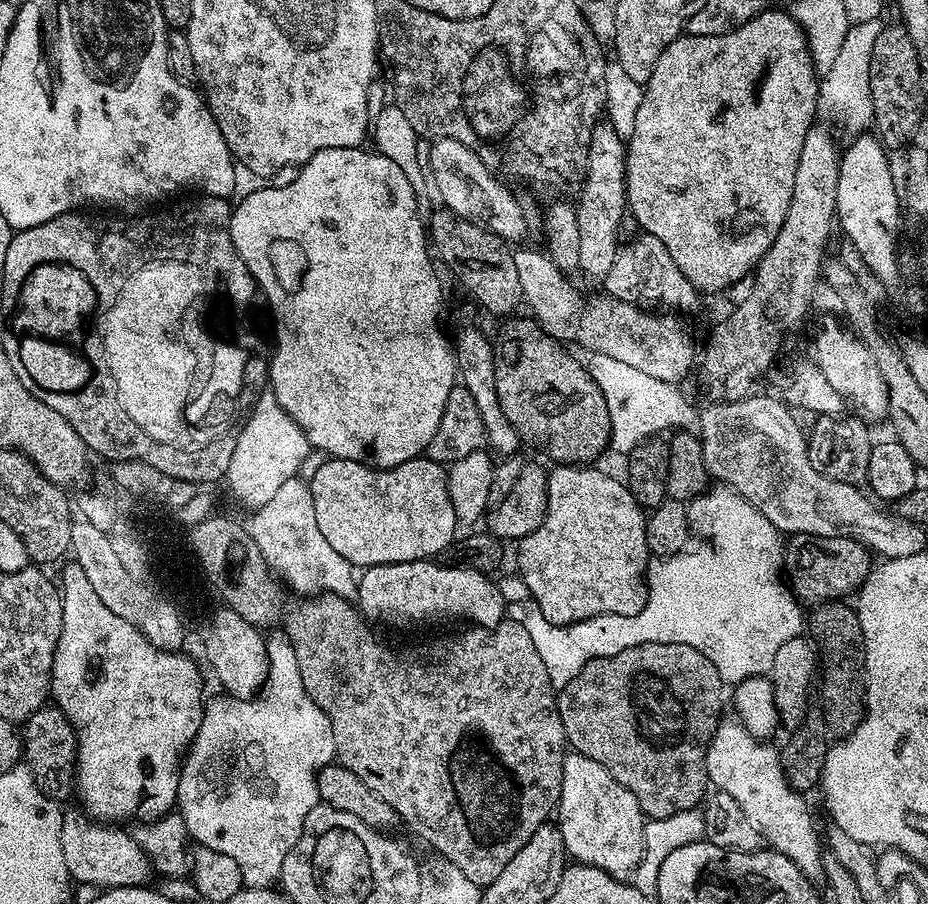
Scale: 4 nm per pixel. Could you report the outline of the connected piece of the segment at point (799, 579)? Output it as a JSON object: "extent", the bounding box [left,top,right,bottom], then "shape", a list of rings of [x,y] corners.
{"extent":[783,535,873,597],"shape":[[[793,535],[784,549],[783,571],[797,597],[830,588],[834,593],[848,592],[853,585],[864,583],[873,571],[873,553],[855,536]]]}

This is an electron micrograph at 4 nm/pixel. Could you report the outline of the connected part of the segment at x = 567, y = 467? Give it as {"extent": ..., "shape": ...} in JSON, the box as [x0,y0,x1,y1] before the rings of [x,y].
{"extent":[518,464,650,624],"shape":[[[561,464],[553,467],[553,469],[548,472],[548,513],[546,518],[542,522],[542,526],[538,526],[538,530],[534,530],[534,534],[530,534],[526,539],[519,541],[518,544],[518,548],[520,548],[520,571],[518,571],[518,576],[521,580],[524,580],[529,588],[531,599],[535,600],[542,610],[542,614],[551,624],[577,624],[579,620],[592,620],[596,616],[607,616],[609,614],[631,616],[637,613],[648,598],[648,581],[646,577],[648,575],[650,551],[647,542],[645,509],[623,479],[615,480],[614,477],[599,472],[596,466]]]}

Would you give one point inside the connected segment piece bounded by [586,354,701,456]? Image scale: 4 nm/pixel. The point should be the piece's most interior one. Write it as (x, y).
(640, 407)

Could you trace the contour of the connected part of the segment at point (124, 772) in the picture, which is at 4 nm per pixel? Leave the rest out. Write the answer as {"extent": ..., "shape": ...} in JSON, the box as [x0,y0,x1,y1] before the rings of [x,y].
{"extent":[50,563,204,822],"shape":[[[65,563],[64,588],[62,584],[62,630],[58,638],[58,646],[54,650],[54,662],[52,663],[52,686],[50,689],[51,699],[55,707],[64,713],[64,717],[72,723],[76,729],[76,774],[74,777],[74,788],[80,792],[80,800],[83,811],[91,819],[97,822],[124,822],[120,820],[136,820],[135,822],[147,822],[156,820],[160,816],[169,815],[177,807],[176,795],[178,794],[178,778],[180,777],[180,766],[182,757],[188,751],[188,745],[198,734],[198,726],[204,717],[204,684],[200,681],[200,672],[190,657],[184,656],[183,651],[167,652],[156,648],[142,633],[136,629],[126,618],[118,618],[103,604],[102,598],[98,598],[98,590],[90,582],[90,578],[82,571],[79,563]]]}

